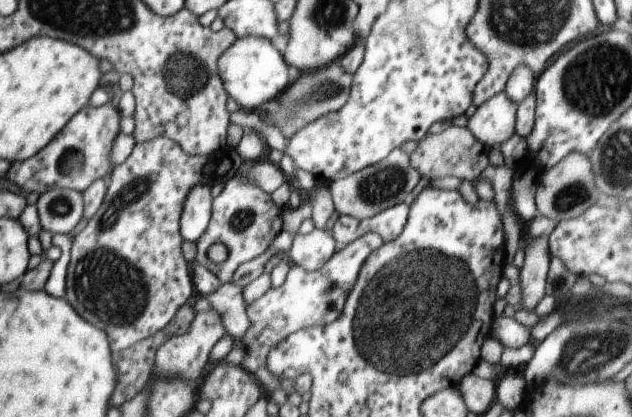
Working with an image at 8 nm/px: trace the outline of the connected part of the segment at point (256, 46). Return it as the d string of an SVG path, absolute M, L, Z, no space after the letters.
M255 35L236 37L236 42L217 59L220 78L229 97L245 112L259 109L265 101L275 100L290 85L287 61L267 39Z

